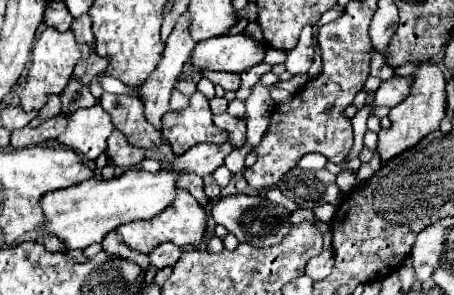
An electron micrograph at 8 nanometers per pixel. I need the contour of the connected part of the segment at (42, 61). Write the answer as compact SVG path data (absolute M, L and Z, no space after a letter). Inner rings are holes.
M46 29L40 39L36 41L34 49L32 49L32 59L30 59L30 71L24 83L24 89L20 93L20 105L24 107L24 111L38 111L46 105L48 95L60 95L62 89L66 87L74 65L82 59L86 59L90 55L90 47L84 43L78 43L74 39L74 33L60 33L56 29Z

